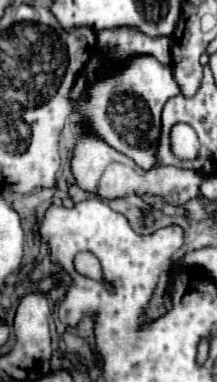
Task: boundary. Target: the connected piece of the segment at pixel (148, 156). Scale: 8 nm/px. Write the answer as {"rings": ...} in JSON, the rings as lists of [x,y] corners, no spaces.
{"rings":[[[100,53],[102,57],[102,69],[100,69],[100,77],[88,85],[82,93],[80,99],[72,101],[72,123],[78,129],[80,125],[84,125],[88,129],[88,121],[90,121],[90,129],[96,137],[100,137],[102,141],[106,141],[110,147],[114,147],[116,151],[128,155],[128,157],[136,157],[138,165],[144,165],[146,169],[150,169],[152,165],[158,165],[156,161],[156,137],[160,135],[160,113],[164,103],[178,95],[180,89],[176,85],[176,79],[172,77],[172,68],[164,66],[160,61],[156,61],[152,55],[136,55],[122,61],[112,61],[108,57],[104,57],[104,53]]]}

